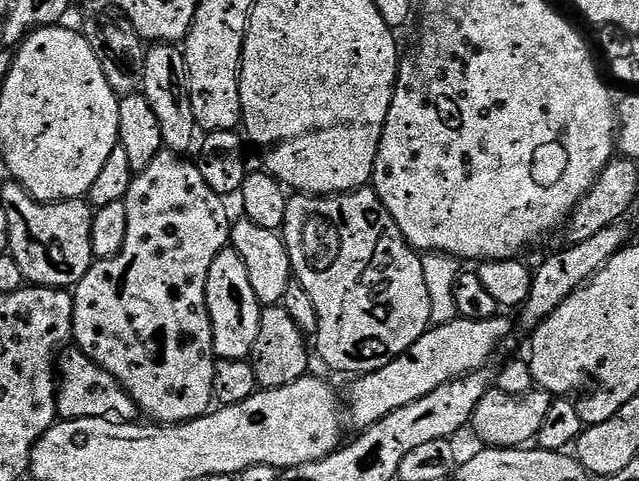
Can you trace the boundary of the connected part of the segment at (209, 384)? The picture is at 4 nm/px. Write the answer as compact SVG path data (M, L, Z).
M164 150L152 158L146 169L135 175L132 186L125 198L128 210L128 234L124 237L124 246L114 256L106 260L98 260L84 274L84 278L73 289L74 293L74 339L73 343L92 362L96 362L108 374L116 378L122 389L136 402L139 413L159 425L184 424L188 420L195 420L205 416L211 411L214 399L214 366L216 357L214 354L214 331L210 321L210 311L206 301L206 287L208 286L208 270L212 270L212 262L216 254L220 254L230 244L230 229L232 227L232 215L226 209L227 201L217 196L204 182L204 174L200 174L197 163L185 155Z

